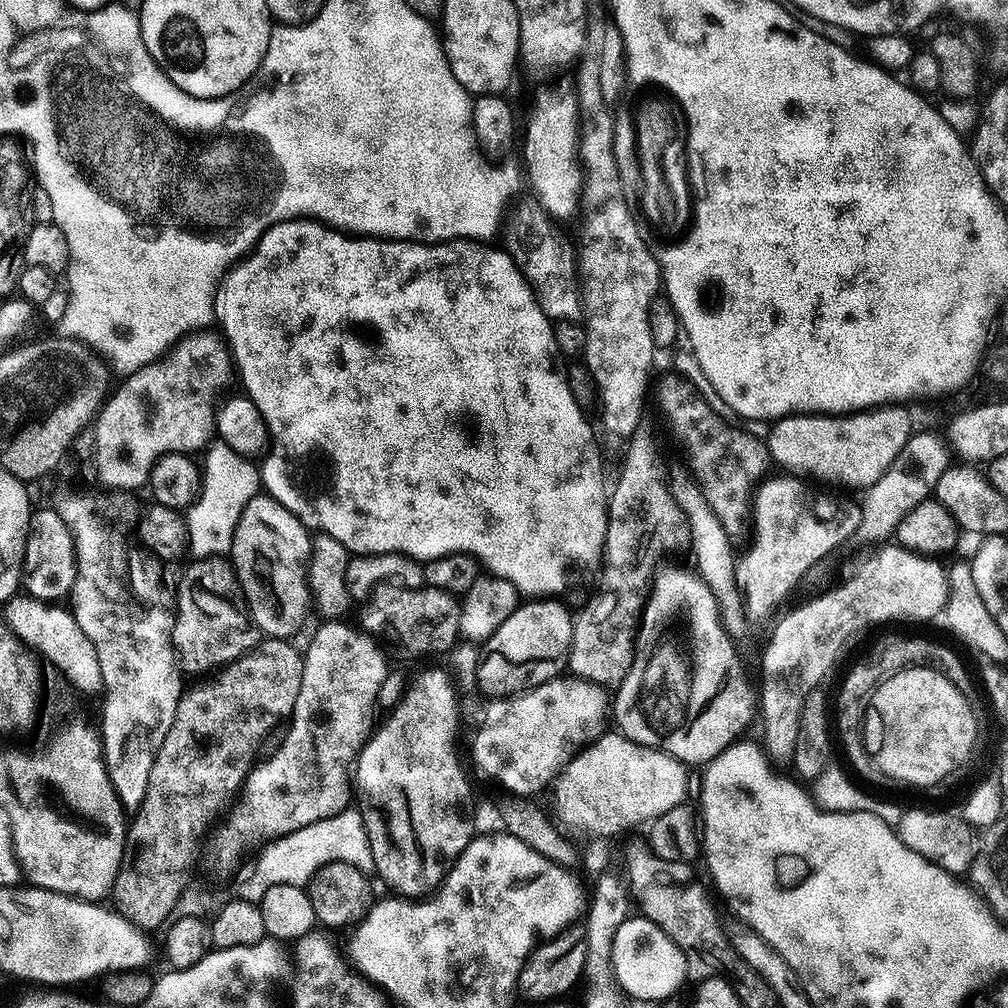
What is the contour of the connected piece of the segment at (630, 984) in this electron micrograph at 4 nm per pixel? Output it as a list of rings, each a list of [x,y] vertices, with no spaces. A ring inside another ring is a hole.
[[[641,914],[629,915],[622,926],[618,926],[612,943],[612,965],[616,981],[620,983],[620,991],[633,1001],[671,1000],[689,979],[687,958],[683,950],[654,922]]]

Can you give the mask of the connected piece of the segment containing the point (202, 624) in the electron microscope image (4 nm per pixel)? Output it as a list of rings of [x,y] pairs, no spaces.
[[[188,580],[181,582],[177,596],[175,593],[176,621],[172,627],[172,646],[176,649],[179,667],[185,673],[212,672],[220,667],[223,669],[247,656],[261,643],[262,633],[253,625],[245,605],[240,600],[217,598],[215,594],[200,591],[197,583]]]

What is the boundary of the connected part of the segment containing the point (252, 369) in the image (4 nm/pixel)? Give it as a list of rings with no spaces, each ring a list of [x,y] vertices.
[[[283,220],[265,230],[256,245],[243,258],[236,261],[225,271],[216,288],[215,323],[220,324],[219,331],[230,353],[235,375],[240,375],[243,395],[249,396],[258,406],[264,424],[268,428],[268,444],[259,461],[260,483],[267,495],[273,496],[286,510],[290,510],[304,523],[304,527],[317,533],[334,538],[346,546],[350,554],[358,556],[377,556],[387,552],[401,552],[404,556],[413,556],[418,561],[427,562],[434,558],[449,556],[455,552],[469,552],[491,575],[501,576],[511,581],[516,589],[528,598],[560,598],[563,592],[571,588],[580,588],[588,579],[595,577],[602,567],[604,559],[604,539],[608,525],[609,493],[604,493],[604,460],[600,457],[600,444],[592,433],[592,424],[584,417],[585,409],[570,394],[568,374],[563,367],[556,365],[561,359],[560,348],[556,345],[556,329],[553,321],[540,308],[536,295],[528,280],[520,273],[520,268],[507,251],[495,252],[487,243],[475,240],[449,240],[438,244],[421,244],[411,240],[381,240],[379,238],[357,238],[339,230],[330,230],[328,225],[315,220]]]

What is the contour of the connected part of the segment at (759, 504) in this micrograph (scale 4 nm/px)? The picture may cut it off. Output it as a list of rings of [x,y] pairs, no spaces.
[[[779,474],[771,480],[771,478],[765,479],[763,483],[755,489],[754,495],[750,501],[750,521],[752,520],[752,545],[745,550],[744,556],[740,556],[736,562],[736,568],[744,568],[744,577],[740,580],[748,580],[747,586],[743,588],[743,591],[746,593],[746,604],[749,609],[754,613],[756,612],[768,612],[771,608],[776,608],[796,587],[800,584],[800,579],[815,566],[819,560],[824,560],[832,551],[835,550],[839,544],[844,544],[847,542],[851,536],[855,537],[860,531],[860,509],[861,505],[856,504],[852,500],[835,500],[832,496],[827,496],[824,492],[815,492],[811,488],[811,483],[805,482],[803,479],[797,478],[795,475],[789,474]]]

